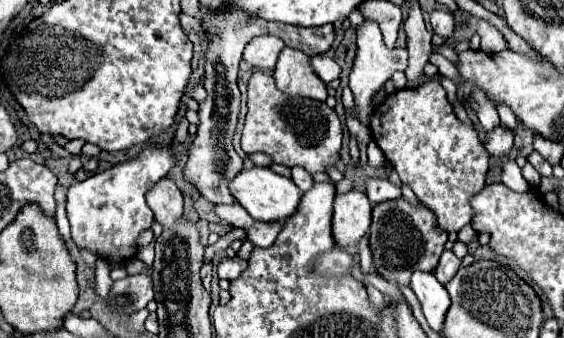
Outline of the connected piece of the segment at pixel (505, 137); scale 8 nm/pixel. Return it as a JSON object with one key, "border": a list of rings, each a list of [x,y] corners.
{"border":[[[495,126],[491,132],[487,132],[485,148],[491,156],[505,156],[513,148],[513,132],[505,126]]]}

